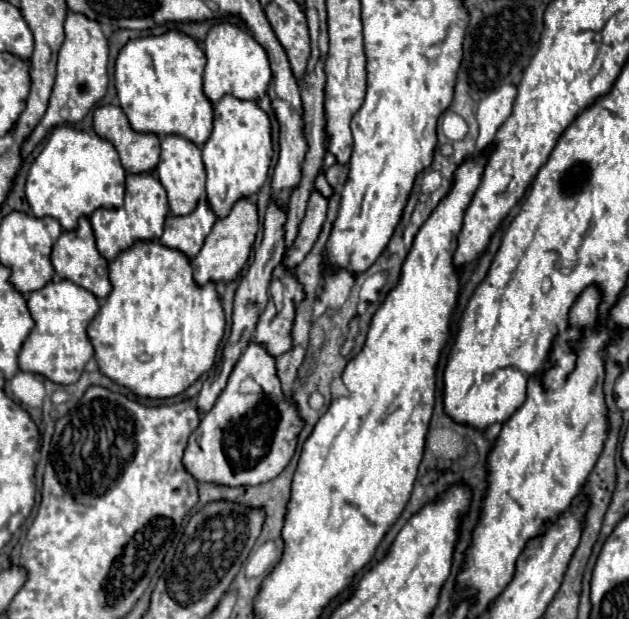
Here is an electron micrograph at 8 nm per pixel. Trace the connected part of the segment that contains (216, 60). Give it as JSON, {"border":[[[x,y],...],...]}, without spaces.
{"border":[[[220,23],[206,35],[204,53],[208,59],[204,73],[204,95],[210,103],[218,103],[224,95],[232,95],[242,101],[258,101],[266,95],[272,77],[268,55],[248,31],[232,23]]]}

